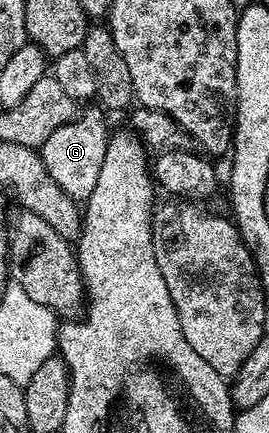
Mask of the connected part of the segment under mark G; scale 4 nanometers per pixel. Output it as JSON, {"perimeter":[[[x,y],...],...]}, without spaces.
{"perimeter":[[[100,109],[97,110],[89,110],[86,114],[78,113],[73,121],[63,124],[63,128],[55,128],[55,132],[51,132],[51,136],[47,136],[47,140],[39,147],[43,164],[51,179],[55,180],[55,184],[67,196],[76,200],[88,200],[91,192],[95,192],[104,157],[109,151],[111,129],[105,123],[106,115]]]}

